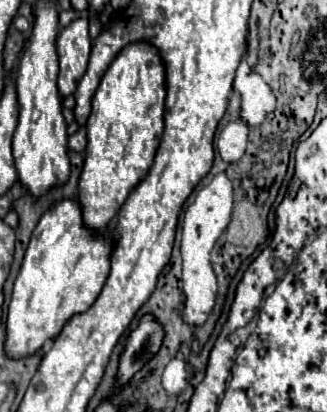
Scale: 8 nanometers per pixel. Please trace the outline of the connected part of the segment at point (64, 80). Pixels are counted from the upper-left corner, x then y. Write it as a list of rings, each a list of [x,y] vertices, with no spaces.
[[[78,17],[68,27],[60,29],[56,49],[58,49],[58,57],[60,57],[58,89],[60,89],[62,97],[72,95],[76,91],[76,85],[88,67],[90,47],[92,47],[92,41],[88,35],[86,17]]]

